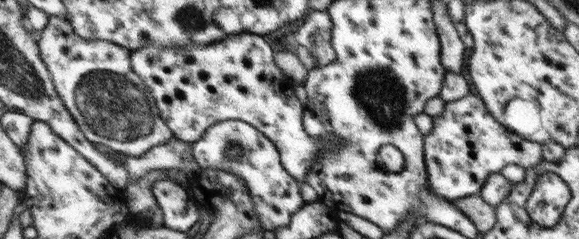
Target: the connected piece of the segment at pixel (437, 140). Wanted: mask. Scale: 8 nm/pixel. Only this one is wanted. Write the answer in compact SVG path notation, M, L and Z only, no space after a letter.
M464 96L460 100L444 103L442 112L431 117L432 126L428 134L423 135L423 158L426 160L429 189L446 202L476 195L482 189L487 177L498 173L506 164L517 164L522 168L530 168L542 161L542 146L532 142L515 132L509 131L492 116L480 98Z

